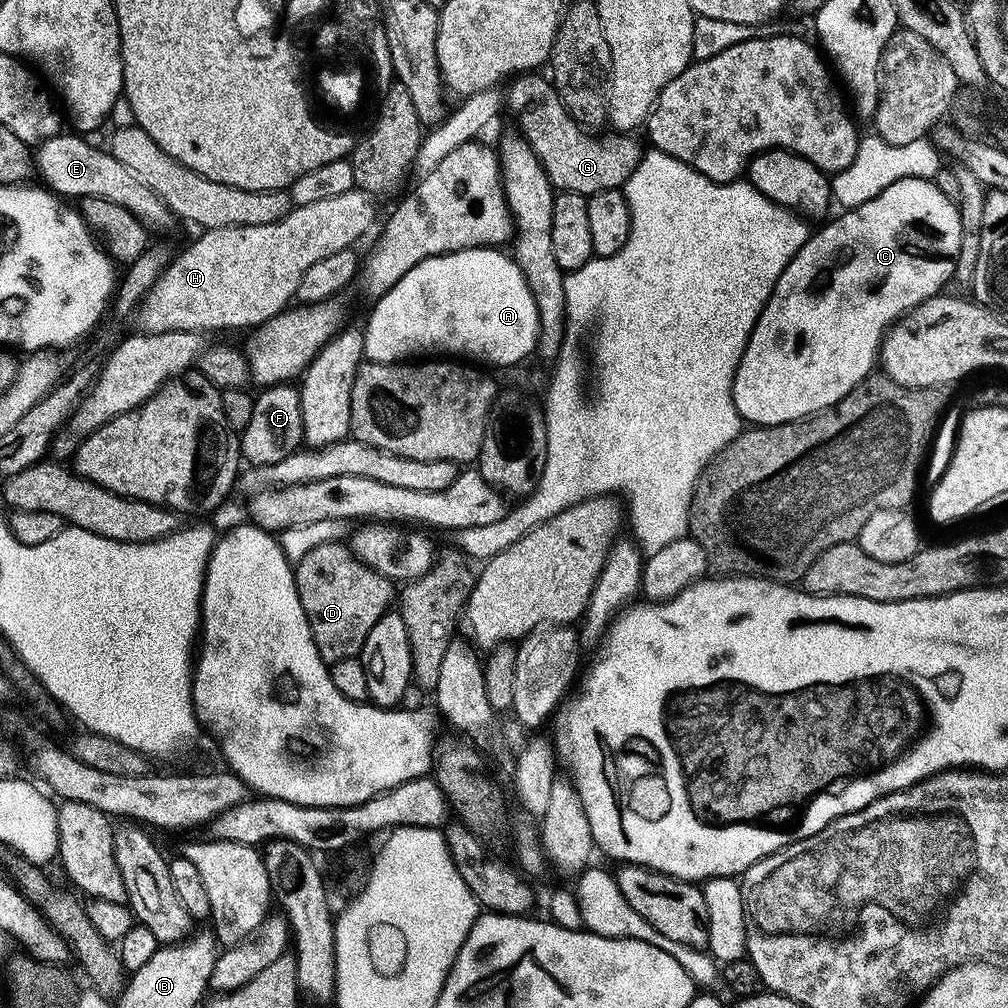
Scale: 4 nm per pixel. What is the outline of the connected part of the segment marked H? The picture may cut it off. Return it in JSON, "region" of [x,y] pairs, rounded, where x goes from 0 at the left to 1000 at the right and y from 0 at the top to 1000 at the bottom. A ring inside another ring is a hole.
{"region":[[[349,188],[343,192],[337,192],[332,196],[323,196],[322,199],[310,200],[305,204],[293,203],[286,210],[284,216],[278,217],[276,220],[268,221],[263,224],[236,224],[236,225],[214,225],[203,227],[198,236],[194,237],[185,248],[180,252],[172,253],[171,261],[167,263],[167,267],[155,277],[155,283],[145,292],[145,296],[140,300],[138,306],[133,311],[133,318],[135,317],[136,326],[139,329],[181,329],[190,328],[203,330],[204,327],[226,327],[234,325],[255,325],[266,318],[268,315],[275,313],[276,311],[293,297],[293,292],[296,286],[296,279],[304,272],[304,267],[307,264],[312,264],[316,257],[323,256],[324,253],[333,252],[336,248],[350,245],[352,239],[361,231],[363,231],[373,216],[372,199],[363,190],[358,190],[357,188]]]}

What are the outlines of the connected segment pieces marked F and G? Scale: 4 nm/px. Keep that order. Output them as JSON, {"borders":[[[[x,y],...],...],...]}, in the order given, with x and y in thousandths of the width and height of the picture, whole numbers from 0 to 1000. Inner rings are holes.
{"borders":[[[[293,380],[267,381],[257,386],[254,398],[246,409],[246,418],[242,421],[242,430],[237,430],[238,450],[254,464],[263,464],[272,458],[280,458],[292,450],[302,440],[300,427],[300,399],[298,387]]],[[[516,73],[502,87],[502,107],[516,118],[519,134],[540,166],[548,186],[558,190],[568,190],[584,195],[595,189],[618,188],[629,173],[633,161],[639,156],[637,145],[627,133],[607,133],[600,139],[590,139],[590,134],[576,127],[567,114],[560,108],[552,86],[543,74]]]]}

